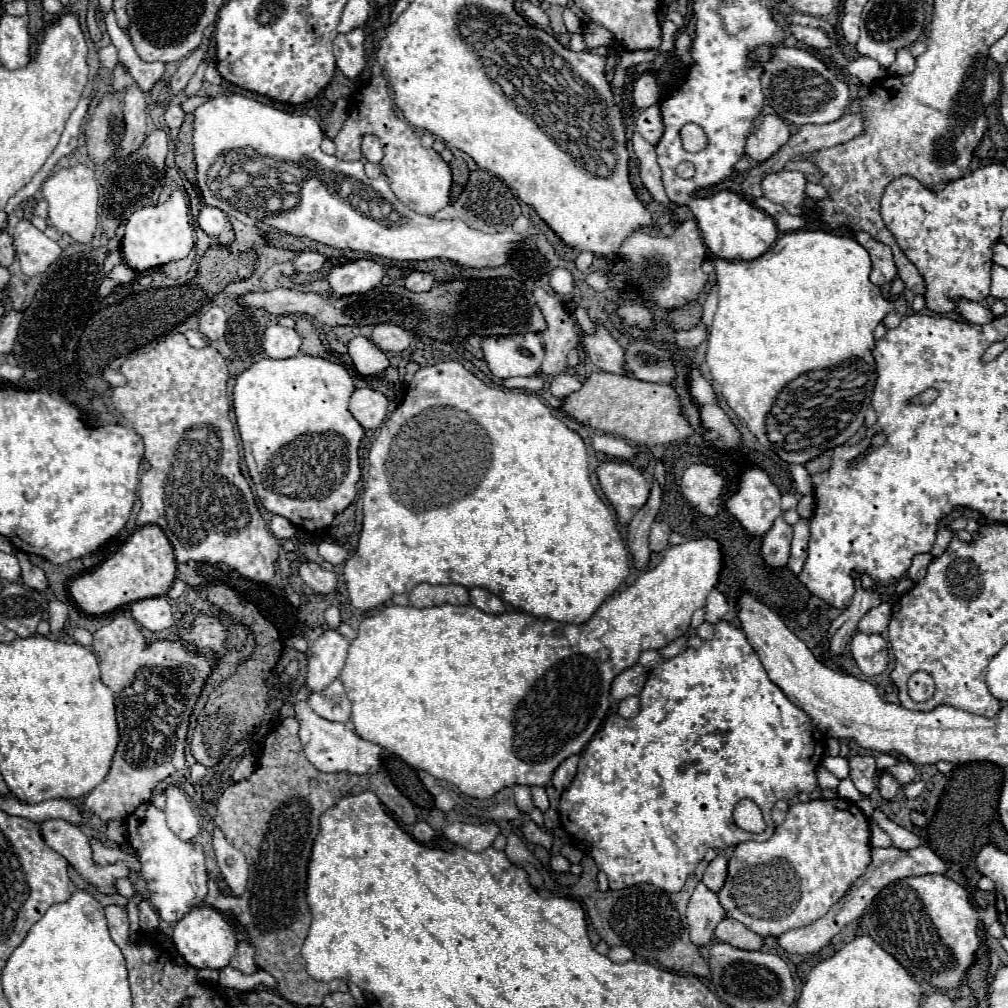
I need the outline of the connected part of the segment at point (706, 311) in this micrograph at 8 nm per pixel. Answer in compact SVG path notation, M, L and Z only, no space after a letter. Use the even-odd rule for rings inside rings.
M713 282L713 284L711 284L711 290L709 290L709 294L707 294L707 300L705 300L705 304L703 304L703 322L707 324L707 330L709 330L709 324L711 324L711 320L713 320L715 310L717 310L717 284Z

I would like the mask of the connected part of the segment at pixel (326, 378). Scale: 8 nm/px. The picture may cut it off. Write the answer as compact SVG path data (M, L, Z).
M299 354L295 358L285 358L285 360L265 358L265 360L259 360L257 364L253 364L249 370L245 370L241 376L237 376L237 384L235 384L235 390L233 390L233 408L235 408L235 416L237 416L241 442L243 442L245 462L247 462L247 468L249 468L253 482L255 482L255 492L261 498L265 510L269 510L271 514L279 514L279 516L287 518L291 524L295 524L299 530L303 530L307 534L319 534L319 532L327 530L333 524L335 516L341 514L357 496L357 482L361 478L359 448L361 438L365 436L365 430L361 428L361 424L353 418L353 414L347 408L353 392L355 392L353 380L351 380L351 376L349 376L349 372L345 370L343 364L329 362L325 358L313 358L313 356L307 356L307 354Z

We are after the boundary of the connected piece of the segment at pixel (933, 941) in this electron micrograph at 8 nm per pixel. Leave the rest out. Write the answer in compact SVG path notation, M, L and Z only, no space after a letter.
M927 874L901 878L885 886L863 912L867 934L891 956L895 956L917 982L931 982L937 988L955 988L965 970L973 964L979 946L977 924L989 927L998 920L995 908L977 910L969 904L967 892L947 876Z

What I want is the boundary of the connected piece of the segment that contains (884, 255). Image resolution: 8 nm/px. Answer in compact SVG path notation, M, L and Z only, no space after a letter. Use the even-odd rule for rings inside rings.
M853 232L853 238L869 252L871 256L871 262L873 262L873 268L871 268L871 276L869 280L875 284L875 286L883 286L883 284L889 284L893 282L893 278L897 276L897 270L895 270L895 264L893 264L893 254L891 254L891 248L873 240L867 232Z

